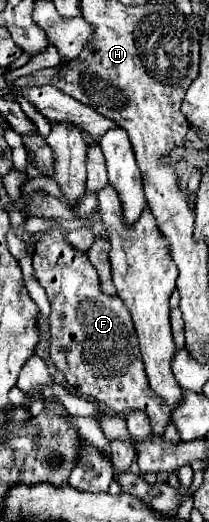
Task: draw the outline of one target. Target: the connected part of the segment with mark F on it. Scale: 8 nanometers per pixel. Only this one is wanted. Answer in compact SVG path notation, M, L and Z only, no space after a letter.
M50 227L36 243L32 257L34 273L46 289L52 305L50 313L50 357L74 387L78 397L88 397L104 403L114 413L142 409L152 425L154 435L162 435L170 421L168 407L148 389L144 365L140 365L140 349L128 307L120 297L100 289L98 273L86 253L74 249L66 241L66 229Z

